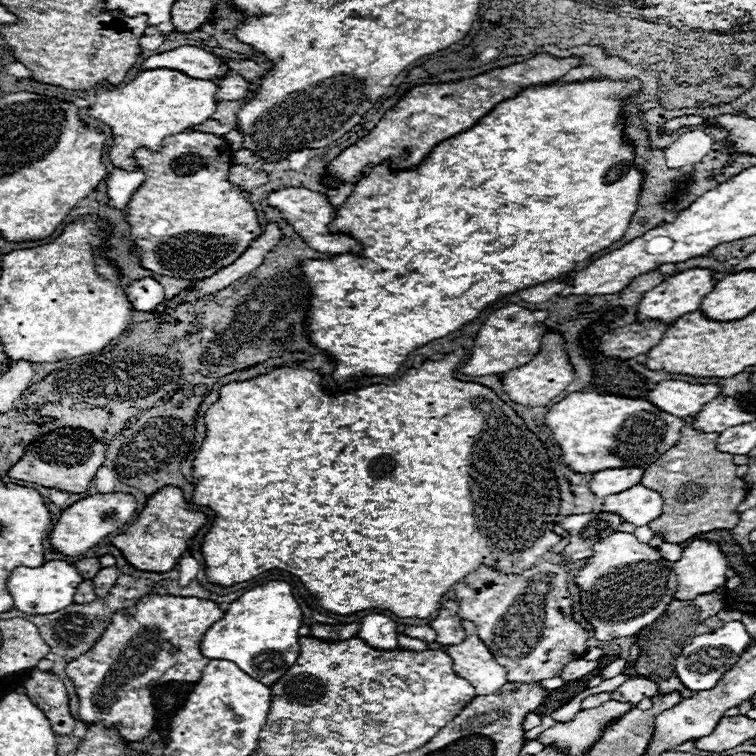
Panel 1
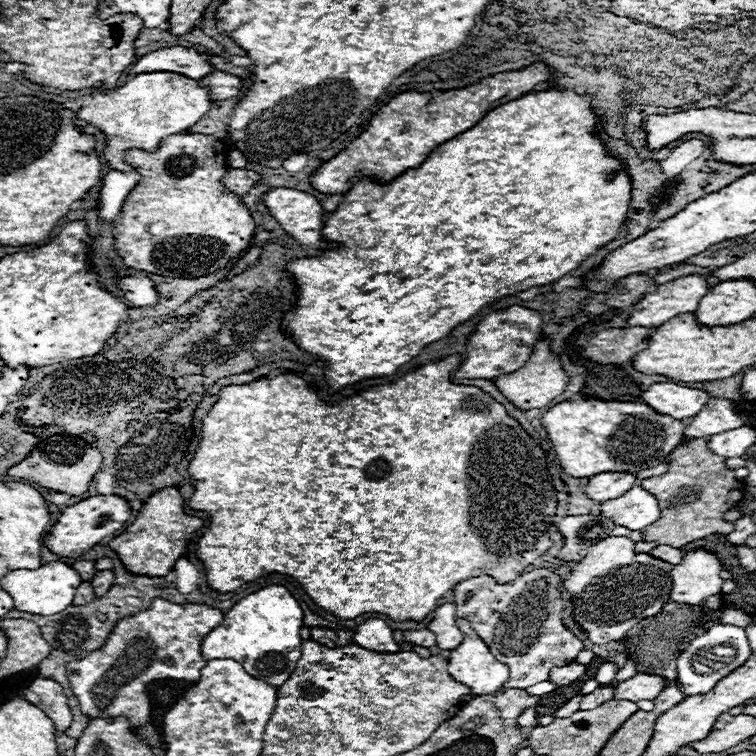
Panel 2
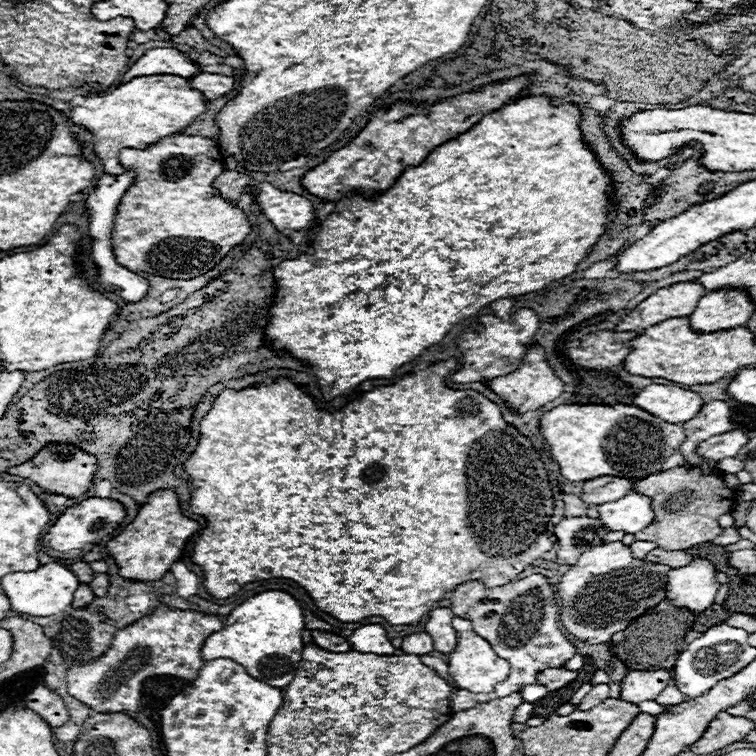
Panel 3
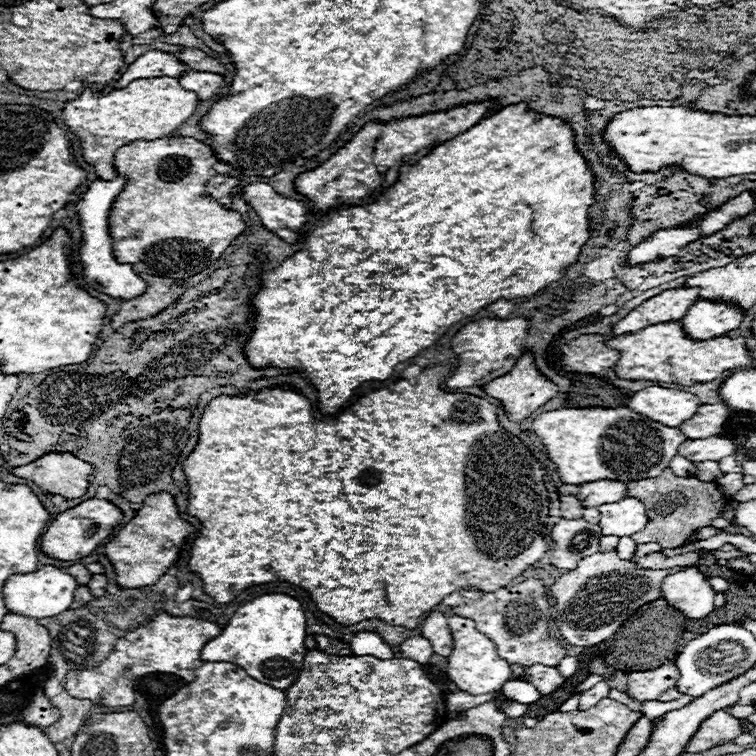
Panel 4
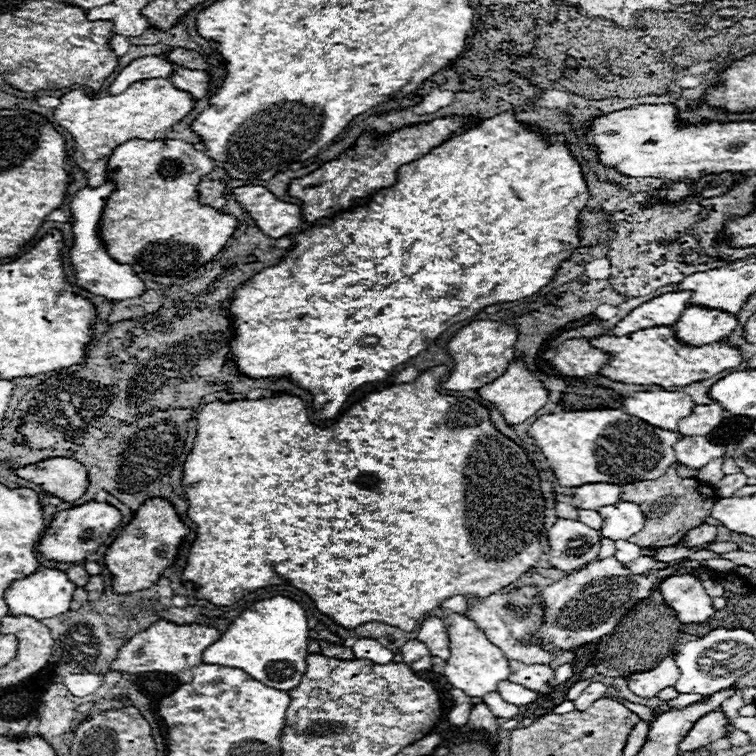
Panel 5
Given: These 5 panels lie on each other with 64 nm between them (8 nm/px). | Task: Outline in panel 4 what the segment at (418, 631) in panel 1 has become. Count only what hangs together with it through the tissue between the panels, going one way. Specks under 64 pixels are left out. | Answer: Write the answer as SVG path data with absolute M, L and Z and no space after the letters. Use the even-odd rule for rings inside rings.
M412 636L412 638L404 640L400 644L400 650L402 650L404 658L412 658L412 660L416 660L422 666L428 664L428 660L432 656L432 644L424 636Z

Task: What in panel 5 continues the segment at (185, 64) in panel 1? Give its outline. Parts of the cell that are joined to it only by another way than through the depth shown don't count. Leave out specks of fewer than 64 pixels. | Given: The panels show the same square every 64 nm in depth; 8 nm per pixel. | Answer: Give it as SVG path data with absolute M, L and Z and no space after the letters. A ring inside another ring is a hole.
M158 54L136 58L116 76L116 80L110 86L110 94L124 92L130 84L144 78L168 78L170 74L174 74L174 70L176 66Z

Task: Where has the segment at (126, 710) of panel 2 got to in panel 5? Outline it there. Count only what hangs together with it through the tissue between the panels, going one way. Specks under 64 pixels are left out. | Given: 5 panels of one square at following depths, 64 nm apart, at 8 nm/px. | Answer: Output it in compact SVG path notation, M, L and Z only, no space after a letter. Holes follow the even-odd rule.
M166 620L154 622L148 630L134 634L120 650L116 660L112 662L112 670L122 674L142 674L142 672L168 672L168 674L188 674L190 678L184 678L184 682L192 680L190 670L198 664L202 664L202 652L220 638L220 632L212 626L202 624L174 624ZM86 672L86 674L68 674L66 676L66 688L74 694L74 696L88 696L92 694L98 686L102 686L104 682L104 674L94 674L94 672Z

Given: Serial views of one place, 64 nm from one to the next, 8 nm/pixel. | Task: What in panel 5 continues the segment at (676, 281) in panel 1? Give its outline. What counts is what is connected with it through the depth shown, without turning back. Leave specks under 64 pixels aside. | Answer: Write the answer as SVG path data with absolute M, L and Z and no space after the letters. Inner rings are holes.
M668 292L658 298L652 298L642 306L634 308L626 318L622 318L612 328L612 334L624 336L652 326L672 326L688 308L690 298L692 292Z

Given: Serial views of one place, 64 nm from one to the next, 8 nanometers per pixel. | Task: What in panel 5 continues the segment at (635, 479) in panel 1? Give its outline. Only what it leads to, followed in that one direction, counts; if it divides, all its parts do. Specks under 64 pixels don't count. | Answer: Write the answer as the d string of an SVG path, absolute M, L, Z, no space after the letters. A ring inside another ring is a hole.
M596 482L596 484L582 484L574 492L574 506L582 510L598 510L600 506L616 504L620 500L622 486L618 484L606 484L606 482Z

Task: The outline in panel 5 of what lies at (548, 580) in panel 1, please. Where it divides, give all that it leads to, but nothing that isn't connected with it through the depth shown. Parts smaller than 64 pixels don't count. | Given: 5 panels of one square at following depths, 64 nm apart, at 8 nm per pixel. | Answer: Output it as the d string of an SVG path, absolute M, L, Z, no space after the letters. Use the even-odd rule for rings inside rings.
M522 586L522 588L512 588L506 592L496 592L486 598L476 598L476 596L466 596L468 606L464 608L464 616L476 622L480 630L486 632L486 636L496 644L508 660L518 660L524 664L550 664L554 660L554 652L542 648L542 644L532 644L534 632L542 626L542 616L544 608L538 596L536 586Z

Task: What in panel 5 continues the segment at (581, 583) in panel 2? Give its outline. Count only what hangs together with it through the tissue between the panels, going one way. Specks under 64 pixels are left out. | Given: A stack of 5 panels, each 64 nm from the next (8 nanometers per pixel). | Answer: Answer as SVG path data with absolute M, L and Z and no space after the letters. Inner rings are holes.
M614 556L604 560L590 560L586 568L564 576L562 580L550 584L542 592L544 602L544 624L538 630L538 638L544 644L554 644L556 648L576 650L584 644L598 642L602 636L614 632L616 624L642 600L652 596L652 588L656 588L670 572L658 570L652 576L630 574L630 570L618 562Z

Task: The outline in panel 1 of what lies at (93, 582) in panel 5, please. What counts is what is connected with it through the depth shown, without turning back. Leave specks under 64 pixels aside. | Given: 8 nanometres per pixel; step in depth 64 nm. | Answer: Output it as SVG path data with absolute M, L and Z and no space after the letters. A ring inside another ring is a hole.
M116 566L102 568L102 570L92 578L96 596L106 596L106 594L108 594L108 590L114 586L116 578L118 578L118 568L116 568Z

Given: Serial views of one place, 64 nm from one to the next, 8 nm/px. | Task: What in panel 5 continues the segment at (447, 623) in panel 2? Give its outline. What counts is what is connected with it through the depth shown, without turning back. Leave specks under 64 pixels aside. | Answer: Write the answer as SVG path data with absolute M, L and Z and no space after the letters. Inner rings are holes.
M428 616L420 626L418 638L428 646L432 656L440 656L444 660L450 656L450 638L442 618Z

